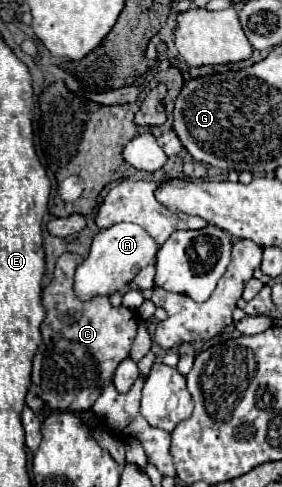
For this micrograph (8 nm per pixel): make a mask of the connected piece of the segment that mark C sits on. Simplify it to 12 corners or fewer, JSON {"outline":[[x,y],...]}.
{"outline":[[64,253],[42,291],[32,385],[86,411],[128,357],[140,315],[82,301]]}

